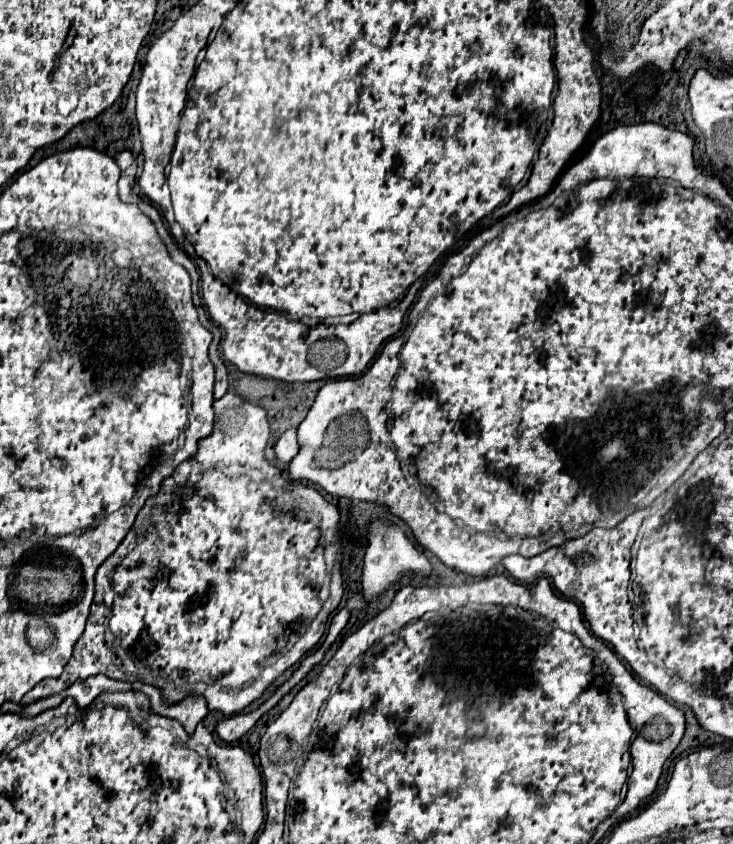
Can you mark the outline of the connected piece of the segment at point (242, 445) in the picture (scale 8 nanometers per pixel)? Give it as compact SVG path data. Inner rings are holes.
M224 394L220 400L214 402L214 410L216 410L214 432L208 438L202 438L198 442L196 456L206 456L206 466L222 464L222 460L229 460L223 463L223 466L226 466L224 470L230 470L232 462L246 462L246 464L266 462L264 444L268 442L270 426L268 426L268 420L264 420L264 416L266 416L264 408L246 402L238 394Z

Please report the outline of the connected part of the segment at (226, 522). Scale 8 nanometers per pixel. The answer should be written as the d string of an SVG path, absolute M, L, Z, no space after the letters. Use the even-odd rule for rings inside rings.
M184 462L184 464L178 466L178 470L176 470L168 480L166 480L166 484L164 484L164 492L160 494L160 498L172 498L172 500L166 504L164 510L156 510L156 512L152 514L152 522L154 522L156 528L152 528L152 532L146 532L146 536L142 536L142 538L138 540L136 548L134 548L130 554L128 554L128 542L130 542L130 538L126 538L126 540L120 544L120 548L98 568L98 572L96 572L96 596L94 596L94 602L92 602L92 608L90 608L90 616L88 616L84 634L80 636L78 644L74 646L74 654L72 654L72 658L68 660L68 664L66 664L62 676L50 678L50 680L42 680L42 684L36 684L36 688L30 690L30 692L22 698L22 704L30 704L30 702L34 702L34 700L38 700L38 698L46 698L46 696L50 696L50 694L62 692L62 690L68 688L70 684L74 684L74 682L78 682L78 680L86 680L86 678L96 676L96 674L106 674L106 676L110 676L110 678L120 678L120 680L136 680L136 676L128 676L128 674L122 670L122 660L116 656L114 648L108 646L106 636L104 636L104 632L106 632L106 614L110 614L110 598L114 596L114 594L112 594L112 572L104 572L104 566L118 566L118 564L120 564L120 566L116 568L116 572L114 572L114 590L116 590L116 596L114 596L114 606L112 606L112 616L110 616L110 630L116 634L116 638L122 640L122 646L128 648L128 646L140 644L140 648L146 652L146 662L148 662L152 668L160 668L160 670L162 670L168 678L172 678L176 684L180 684L180 682L186 678L186 680L190 680L190 682L204 680L206 684L216 684L216 682L218 682L220 686L238 688L238 690L228 690L228 688L226 688L226 690L222 690L222 688L218 690L218 686L210 686L210 696L208 696L208 692L206 692L206 700L210 702L210 708L222 710L224 714L238 714L238 712L242 712L250 702L254 702L254 700L266 690L266 686L268 686L276 676L280 676L288 666L292 666L294 662L298 662L298 660L304 656L304 652L308 652L312 646L316 646L318 640L322 638L324 628L326 628L326 620L328 620L328 616L330 616L332 612L326 612L326 608L322 608L322 604L324 604L326 598L328 598L328 582L330 582L330 576L328 576L328 572L326 572L324 548L320 546L320 532L323 537L335 537L335 534L337 537L340 537L340 515L337 507L326 501L320 502L322 495L314 488L306 488L306 486L294 484L294 482L290 482L288 478L284 478L284 476L280 474L280 470L278 470L276 466L272 466L270 462L268 462L268 470L266 470L264 476L262 476L262 472L256 472L256 470L254 470L252 474L242 474L242 476L238 476L238 478L230 478L230 476L226 476L226 474L220 472L220 470L206 470L204 474L198 474L196 468L194 468L190 462ZM290 640L298 640L298 642L296 642L286 654L282 654L274 664L270 664L272 656L278 654L278 652L282 652L284 648L288 648L288 642L290 642Z

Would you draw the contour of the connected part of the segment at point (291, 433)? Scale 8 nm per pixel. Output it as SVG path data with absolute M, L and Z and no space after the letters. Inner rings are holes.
M290 428L290 430L286 430L280 438L278 438L278 442L276 442L276 446L274 446L274 452L276 452L276 458L280 460L280 462L290 462L296 454L298 454L298 442L296 442L296 430L294 428Z

